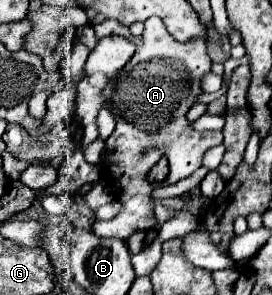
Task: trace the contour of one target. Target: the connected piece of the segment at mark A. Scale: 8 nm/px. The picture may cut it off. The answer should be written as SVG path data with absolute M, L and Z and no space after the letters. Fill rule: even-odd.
M145 23L143 45L135 51L135 55L131 57L129 65L125 65L125 69L117 77L113 77L109 81L109 85L105 87L105 91L103 91L103 99L105 99L109 111L117 119L115 131L105 141L107 143L105 161L107 163L125 165L123 167L125 171L121 175L117 175L113 171L113 173L107 173L105 179L109 179L111 185L115 185L115 193L119 193L119 199L123 201L123 209L111 221L97 221L95 219L93 225L91 225L93 235L97 235L97 237L119 237L119 239L127 239L135 231L153 229L155 227L155 219L149 217L149 201L151 201L149 193L155 187L169 185L169 183L177 183L177 181L189 177L193 171L197 171L201 167L201 161L203 161L205 151L223 143L223 133L221 131L195 131L195 129L189 127L189 121L185 119L187 109L195 103L197 95L201 93L199 79L209 69L211 69L211 59L207 55L207 41L203 37L197 37L197 41L179 43L177 39L173 39L167 33L167 29L165 29L163 23L157 23L157 25L155 23ZM161 155L165 155L169 159L169 175L167 175L165 181L155 183L155 181L149 181L149 171L151 171L153 165L157 165L157 161L159 161Z

